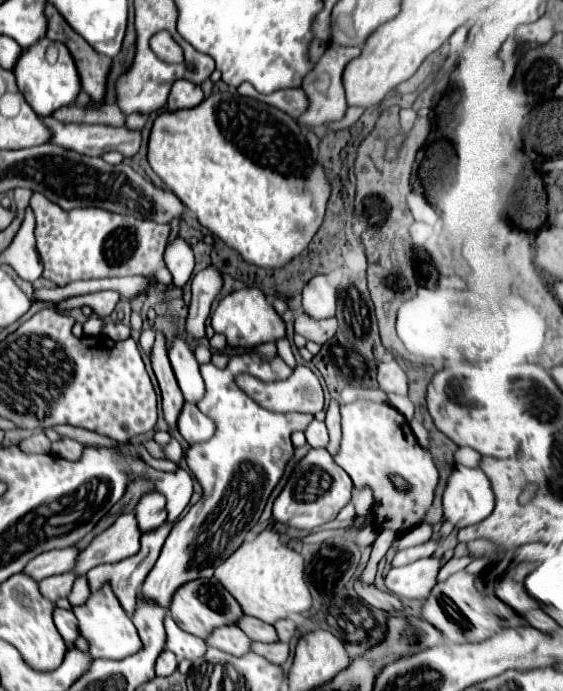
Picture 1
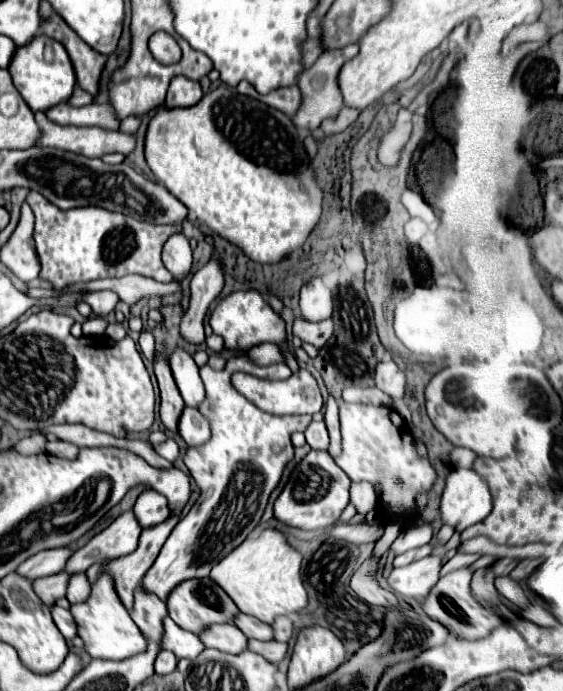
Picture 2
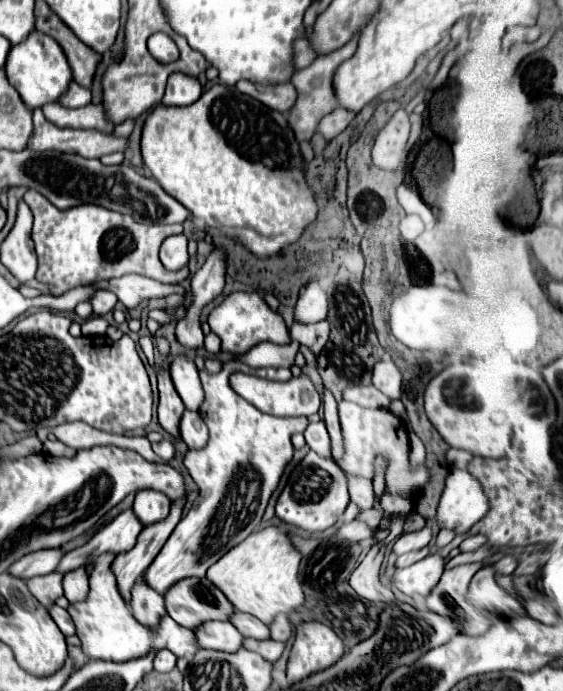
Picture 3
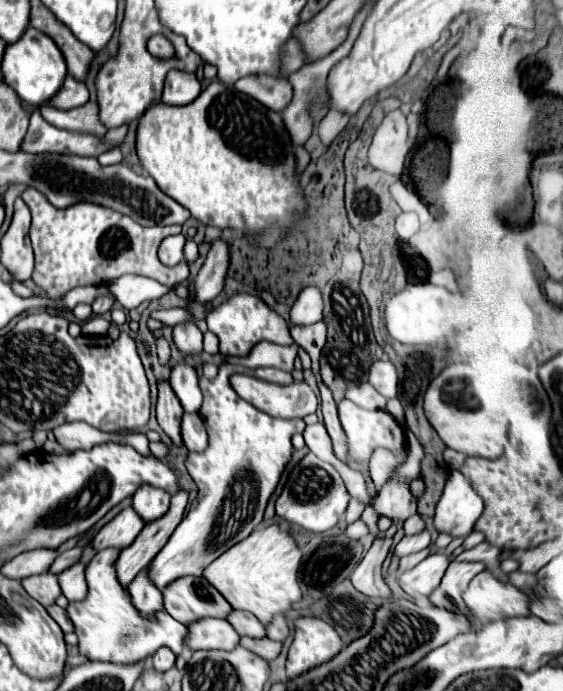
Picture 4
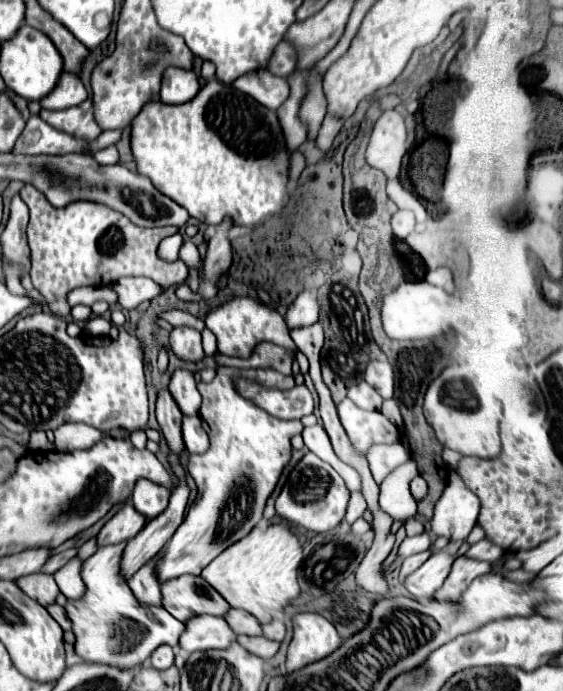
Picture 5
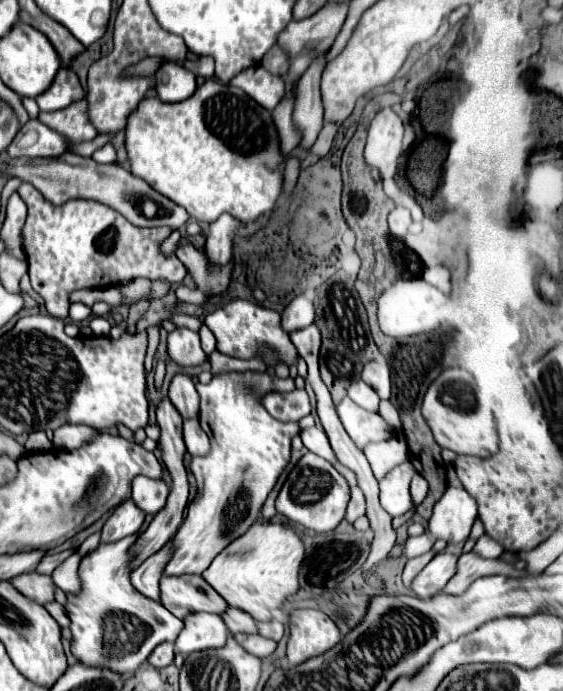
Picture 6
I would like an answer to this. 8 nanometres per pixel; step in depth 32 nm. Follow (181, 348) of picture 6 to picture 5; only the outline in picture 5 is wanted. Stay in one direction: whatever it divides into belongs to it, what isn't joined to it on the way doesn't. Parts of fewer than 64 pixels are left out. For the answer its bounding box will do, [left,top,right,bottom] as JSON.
[170,328,204,362]

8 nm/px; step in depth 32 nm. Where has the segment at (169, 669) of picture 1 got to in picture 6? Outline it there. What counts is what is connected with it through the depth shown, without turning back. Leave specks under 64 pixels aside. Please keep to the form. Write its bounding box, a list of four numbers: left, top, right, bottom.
[148,642,174,668]

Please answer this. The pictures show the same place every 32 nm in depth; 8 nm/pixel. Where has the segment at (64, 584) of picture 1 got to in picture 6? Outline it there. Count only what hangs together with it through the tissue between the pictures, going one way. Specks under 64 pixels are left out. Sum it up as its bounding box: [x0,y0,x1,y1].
[8,572,54,606]

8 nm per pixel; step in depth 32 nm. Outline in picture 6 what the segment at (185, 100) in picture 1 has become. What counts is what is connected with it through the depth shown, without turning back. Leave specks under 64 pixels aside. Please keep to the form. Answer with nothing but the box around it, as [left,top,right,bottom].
[156,64,196,102]

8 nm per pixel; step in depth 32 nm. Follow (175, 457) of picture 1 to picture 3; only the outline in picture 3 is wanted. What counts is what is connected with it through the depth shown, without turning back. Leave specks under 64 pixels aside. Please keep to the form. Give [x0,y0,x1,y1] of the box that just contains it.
[152,440,174,460]

